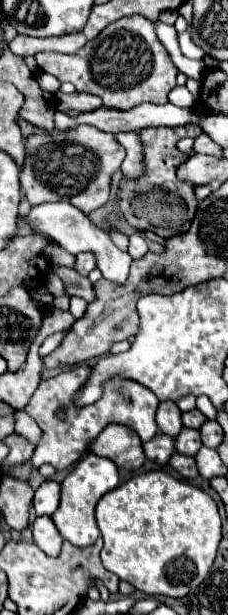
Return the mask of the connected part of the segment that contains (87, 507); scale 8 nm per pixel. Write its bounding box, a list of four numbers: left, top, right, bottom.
[51,454,119,548]

